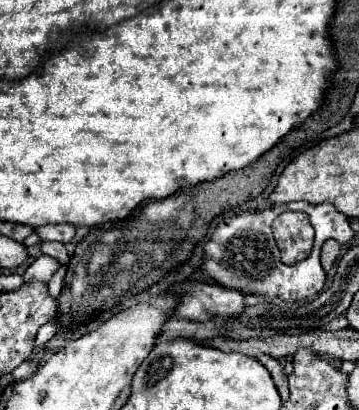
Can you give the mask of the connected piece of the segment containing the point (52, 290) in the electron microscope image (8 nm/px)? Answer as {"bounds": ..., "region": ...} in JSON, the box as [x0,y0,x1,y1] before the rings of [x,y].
{"bounds":[47,265,66,300],"region":[[[61,265],[55,273],[55,276],[47,282],[47,290],[49,290],[49,294],[51,294],[55,300],[57,300],[59,294],[61,294],[61,286],[64,284],[65,274],[66,266]]]}

